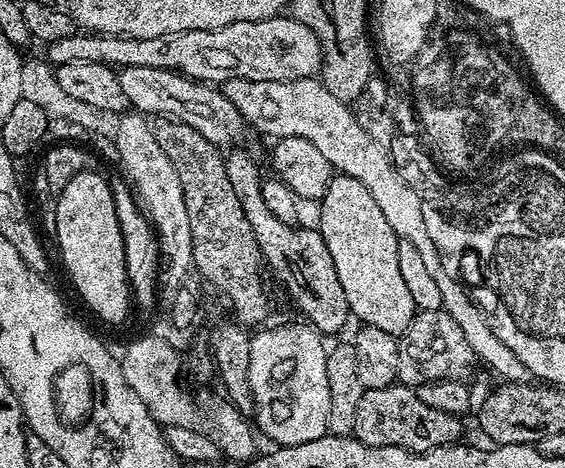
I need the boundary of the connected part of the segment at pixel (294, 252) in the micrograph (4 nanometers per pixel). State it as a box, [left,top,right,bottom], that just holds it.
[225,147,351,335]

